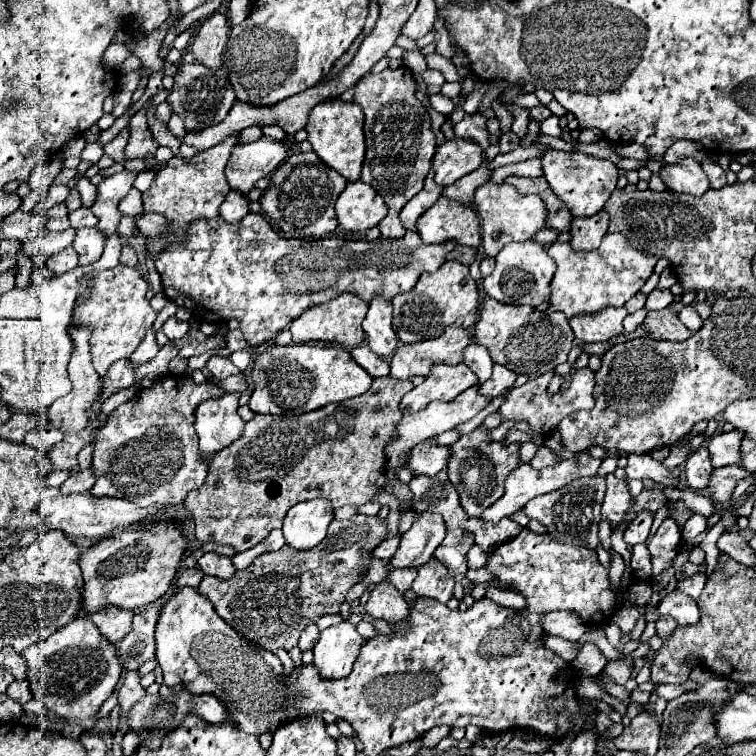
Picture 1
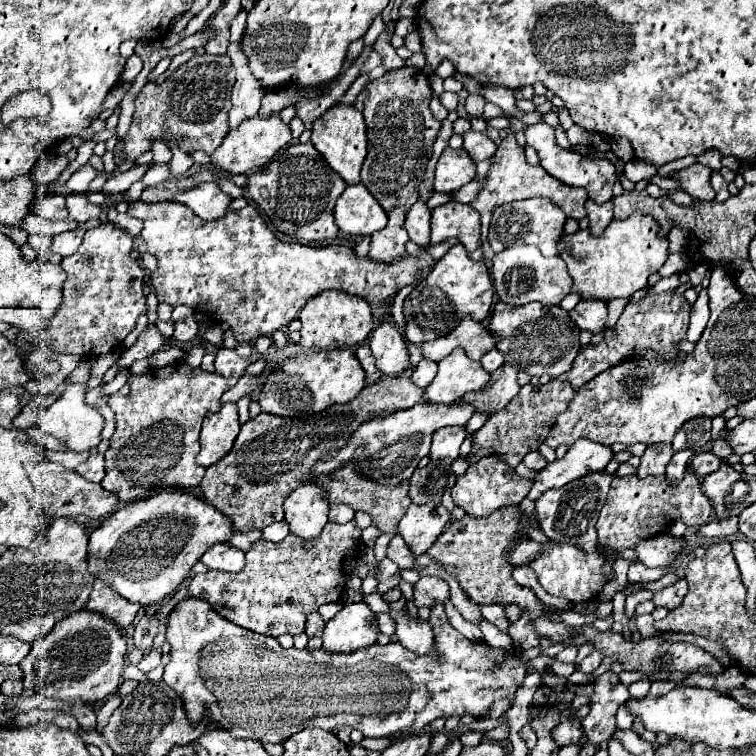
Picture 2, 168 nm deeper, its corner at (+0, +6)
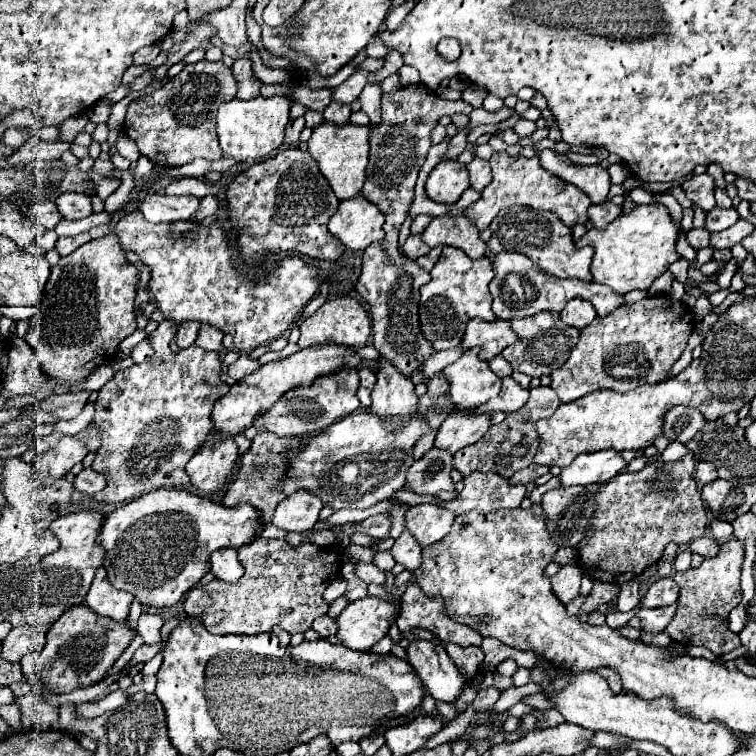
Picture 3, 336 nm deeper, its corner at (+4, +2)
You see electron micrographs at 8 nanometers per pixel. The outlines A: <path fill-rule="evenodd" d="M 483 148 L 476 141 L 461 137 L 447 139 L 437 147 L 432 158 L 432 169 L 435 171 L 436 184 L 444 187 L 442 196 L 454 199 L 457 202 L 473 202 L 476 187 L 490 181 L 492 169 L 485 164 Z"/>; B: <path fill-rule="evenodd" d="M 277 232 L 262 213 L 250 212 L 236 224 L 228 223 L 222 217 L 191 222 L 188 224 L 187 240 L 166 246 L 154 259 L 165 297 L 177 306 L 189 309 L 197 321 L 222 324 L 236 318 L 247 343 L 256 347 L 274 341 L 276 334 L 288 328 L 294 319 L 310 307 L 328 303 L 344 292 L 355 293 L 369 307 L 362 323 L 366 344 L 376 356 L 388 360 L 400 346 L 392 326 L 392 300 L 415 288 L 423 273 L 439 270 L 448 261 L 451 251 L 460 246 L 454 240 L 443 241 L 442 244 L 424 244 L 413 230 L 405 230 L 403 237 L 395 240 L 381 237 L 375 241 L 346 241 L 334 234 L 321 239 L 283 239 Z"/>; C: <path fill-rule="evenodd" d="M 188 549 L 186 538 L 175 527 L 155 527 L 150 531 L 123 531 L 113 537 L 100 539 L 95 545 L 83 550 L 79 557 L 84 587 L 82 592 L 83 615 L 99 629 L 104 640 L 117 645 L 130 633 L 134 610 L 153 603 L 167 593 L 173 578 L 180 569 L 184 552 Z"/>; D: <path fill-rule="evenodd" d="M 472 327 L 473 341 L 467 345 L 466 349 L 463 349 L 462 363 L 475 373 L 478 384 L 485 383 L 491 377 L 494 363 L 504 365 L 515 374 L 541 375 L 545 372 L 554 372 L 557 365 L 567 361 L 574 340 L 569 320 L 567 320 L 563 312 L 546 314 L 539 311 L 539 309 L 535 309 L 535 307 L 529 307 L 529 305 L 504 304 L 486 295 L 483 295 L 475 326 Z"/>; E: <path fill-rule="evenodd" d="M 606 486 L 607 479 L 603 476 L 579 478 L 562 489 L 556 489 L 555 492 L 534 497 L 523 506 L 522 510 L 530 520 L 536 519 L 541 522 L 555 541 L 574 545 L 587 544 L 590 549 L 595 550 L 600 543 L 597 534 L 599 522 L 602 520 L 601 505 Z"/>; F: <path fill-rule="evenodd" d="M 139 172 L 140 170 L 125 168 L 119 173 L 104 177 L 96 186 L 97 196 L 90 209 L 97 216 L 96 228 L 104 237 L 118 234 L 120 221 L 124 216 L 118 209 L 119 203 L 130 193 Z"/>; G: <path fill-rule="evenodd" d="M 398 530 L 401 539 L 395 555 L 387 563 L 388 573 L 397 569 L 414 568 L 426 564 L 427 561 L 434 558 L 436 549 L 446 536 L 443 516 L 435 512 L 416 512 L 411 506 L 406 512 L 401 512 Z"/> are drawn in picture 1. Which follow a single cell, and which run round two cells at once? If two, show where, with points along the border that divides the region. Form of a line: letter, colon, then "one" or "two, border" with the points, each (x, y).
A: two, border (484, 163), (464, 175), (444, 187)
B: two, border (391, 300), (386, 299), (382, 295), (376, 295), (368, 304)
C: two, border (133, 610), (106, 606), (87, 615)
D: two, border (473, 341), (480, 344), (494, 362)
E: one
F: one
G: two, border (417, 512), (414, 515), (411, 526), (400, 535)

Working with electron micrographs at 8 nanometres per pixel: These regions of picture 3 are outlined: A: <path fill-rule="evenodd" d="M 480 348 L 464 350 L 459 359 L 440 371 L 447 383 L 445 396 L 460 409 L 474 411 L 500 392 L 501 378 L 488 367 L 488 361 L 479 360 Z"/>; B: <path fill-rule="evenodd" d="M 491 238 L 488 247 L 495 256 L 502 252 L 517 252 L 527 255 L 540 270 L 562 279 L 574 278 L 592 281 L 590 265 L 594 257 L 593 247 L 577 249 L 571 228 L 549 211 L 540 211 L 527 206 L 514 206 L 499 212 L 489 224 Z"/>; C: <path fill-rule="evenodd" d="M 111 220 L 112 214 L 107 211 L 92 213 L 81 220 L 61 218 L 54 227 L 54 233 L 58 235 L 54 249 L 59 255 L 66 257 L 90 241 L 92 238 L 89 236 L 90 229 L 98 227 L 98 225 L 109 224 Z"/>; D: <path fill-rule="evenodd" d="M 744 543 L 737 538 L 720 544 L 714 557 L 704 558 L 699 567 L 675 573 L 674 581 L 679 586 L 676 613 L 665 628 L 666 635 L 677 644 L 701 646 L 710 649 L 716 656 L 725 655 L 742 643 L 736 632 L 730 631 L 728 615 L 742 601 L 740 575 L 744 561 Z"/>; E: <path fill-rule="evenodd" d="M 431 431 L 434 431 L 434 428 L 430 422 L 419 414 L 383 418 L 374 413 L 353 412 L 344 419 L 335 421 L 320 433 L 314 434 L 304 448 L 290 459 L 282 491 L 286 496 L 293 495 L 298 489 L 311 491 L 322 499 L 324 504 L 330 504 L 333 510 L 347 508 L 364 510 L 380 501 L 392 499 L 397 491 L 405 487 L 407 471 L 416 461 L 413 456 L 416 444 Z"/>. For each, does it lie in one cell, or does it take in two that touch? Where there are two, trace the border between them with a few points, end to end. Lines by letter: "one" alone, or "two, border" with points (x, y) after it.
A: one
B: one
C: two, border (88, 232), (73, 235), (58, 236)
D: one
E: one

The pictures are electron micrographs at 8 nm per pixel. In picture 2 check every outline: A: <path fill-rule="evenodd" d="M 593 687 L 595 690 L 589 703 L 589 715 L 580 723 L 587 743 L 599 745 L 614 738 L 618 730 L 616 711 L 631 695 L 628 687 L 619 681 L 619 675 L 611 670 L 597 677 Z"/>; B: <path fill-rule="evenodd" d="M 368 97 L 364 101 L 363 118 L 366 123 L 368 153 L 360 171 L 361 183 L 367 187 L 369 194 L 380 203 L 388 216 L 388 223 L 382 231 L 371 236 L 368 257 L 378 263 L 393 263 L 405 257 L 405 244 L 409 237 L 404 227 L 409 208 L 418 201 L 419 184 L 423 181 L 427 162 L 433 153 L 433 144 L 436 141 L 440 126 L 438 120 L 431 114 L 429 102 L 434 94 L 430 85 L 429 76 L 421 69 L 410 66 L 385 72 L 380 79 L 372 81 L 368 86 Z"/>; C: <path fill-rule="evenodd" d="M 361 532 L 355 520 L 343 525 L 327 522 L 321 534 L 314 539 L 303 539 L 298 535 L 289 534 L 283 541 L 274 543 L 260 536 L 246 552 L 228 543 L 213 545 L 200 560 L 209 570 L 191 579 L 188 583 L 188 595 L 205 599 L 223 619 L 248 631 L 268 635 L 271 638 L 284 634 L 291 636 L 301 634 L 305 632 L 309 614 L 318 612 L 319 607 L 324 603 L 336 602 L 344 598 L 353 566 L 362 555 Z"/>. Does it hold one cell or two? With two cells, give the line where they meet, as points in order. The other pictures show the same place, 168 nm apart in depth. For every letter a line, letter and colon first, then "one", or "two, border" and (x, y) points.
A: one
B: one
C: two, border (245, 552), (244, 565), (238, 572), (209, 570)

